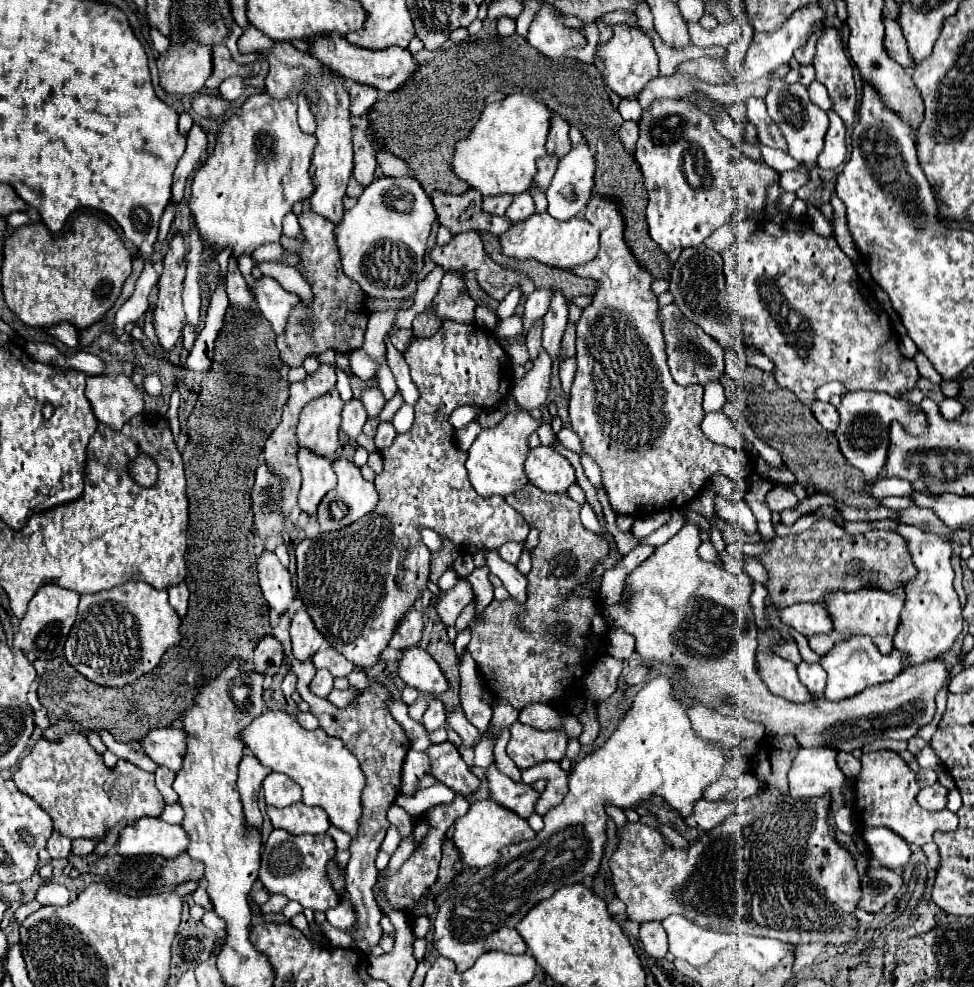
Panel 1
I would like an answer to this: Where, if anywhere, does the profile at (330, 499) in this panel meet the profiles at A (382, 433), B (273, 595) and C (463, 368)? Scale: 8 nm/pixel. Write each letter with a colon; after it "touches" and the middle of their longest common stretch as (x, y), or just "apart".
A: apart
B: apart
C: touches (363, 516)

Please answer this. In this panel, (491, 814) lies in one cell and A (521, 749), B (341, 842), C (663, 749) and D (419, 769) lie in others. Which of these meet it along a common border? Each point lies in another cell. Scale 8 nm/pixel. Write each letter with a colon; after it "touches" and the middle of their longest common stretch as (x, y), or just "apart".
A: apart
B: apart
C: touches (505, 846)
D: apart

